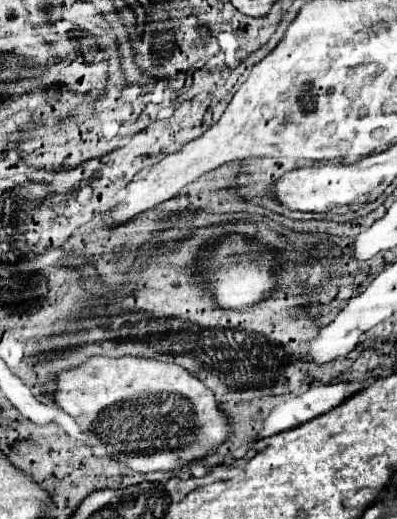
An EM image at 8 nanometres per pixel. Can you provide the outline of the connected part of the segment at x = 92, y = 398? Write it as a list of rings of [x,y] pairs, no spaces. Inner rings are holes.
[[[134,356],[90,358],[84,366],[60,374],[56,404],[80,424],[92,446],[104,448],[110,456],[142,474],[174,472],[178,466],[184,466],[184,462],[200,458],[220,446],[230,432],[230,422],[226,414],[218,410],[214,394],[184,368],[160,360]]]

